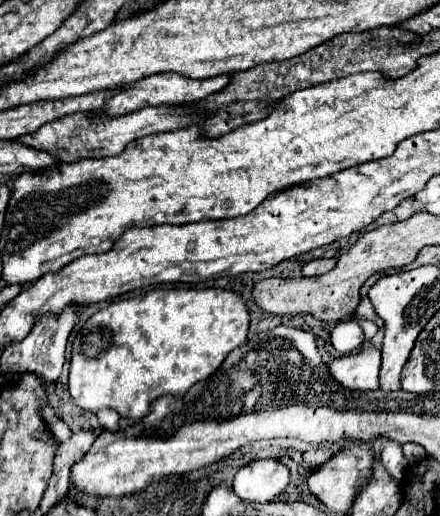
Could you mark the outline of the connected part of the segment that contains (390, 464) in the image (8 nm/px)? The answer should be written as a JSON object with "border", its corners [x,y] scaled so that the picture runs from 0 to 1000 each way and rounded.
{"border":[[[873,851],[873,870],[864,878],[864,893],[877,905],[877,913],[891,917],[895,928],[914,932],[923,905],[927,905],[927,890],[914,878],[914,859],[900,859],[891,851]]]}

